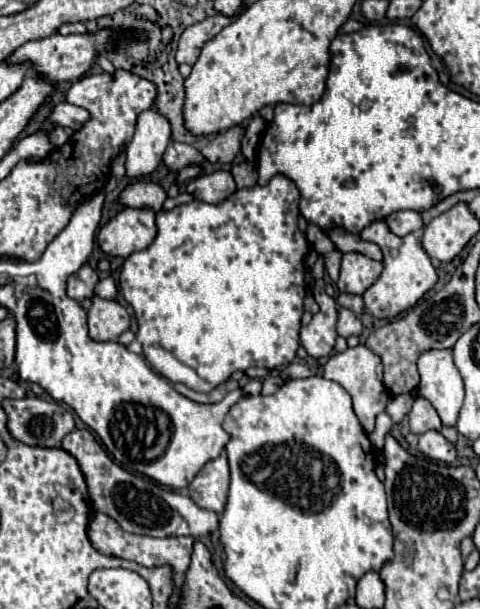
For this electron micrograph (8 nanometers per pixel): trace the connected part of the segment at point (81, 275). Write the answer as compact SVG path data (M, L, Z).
M86 263L76 273L68 277L68 295L76 301L84 301L86 297L94 297L94 287L98 283L98 273Z

